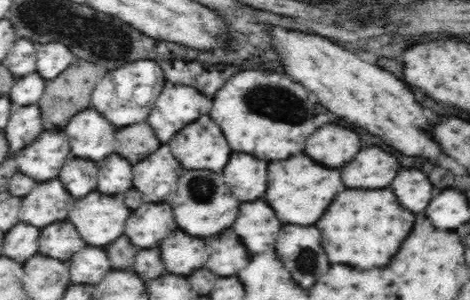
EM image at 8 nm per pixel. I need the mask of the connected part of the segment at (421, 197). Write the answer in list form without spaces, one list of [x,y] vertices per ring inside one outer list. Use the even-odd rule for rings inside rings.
[[[408,169],[408,171],[400,171],[394,177],[394,181],[390,183],[390,189],[394,191],[402,207],[418,213],[418,211],[424,211],[430,201],[432,183],[422,171]]]

